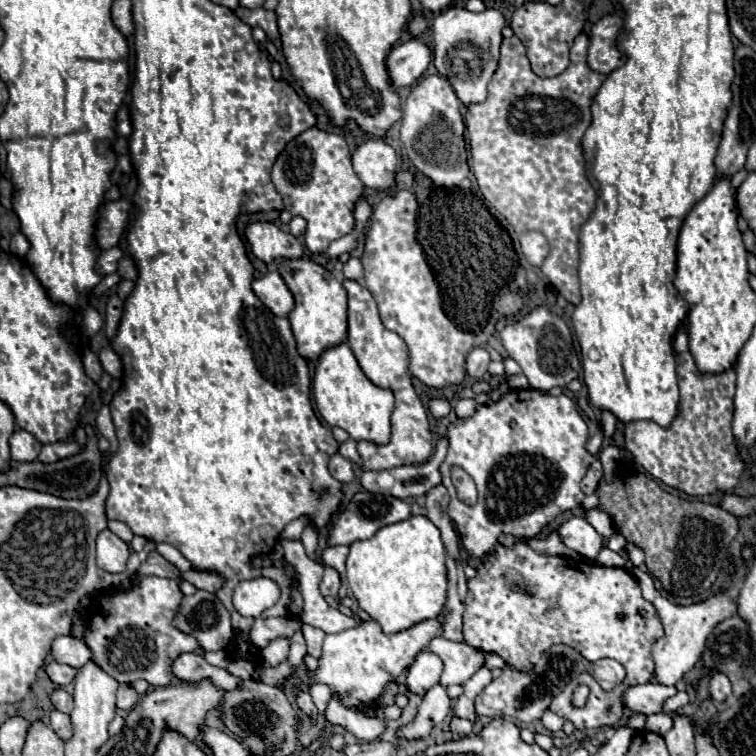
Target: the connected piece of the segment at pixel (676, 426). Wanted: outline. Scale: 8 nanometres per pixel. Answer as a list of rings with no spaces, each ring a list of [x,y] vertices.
[[[677,353],[675,363],[681,395],[677,417],[669,427],[659,427],[651,421],[631,421],[625,427],[625,445],[637,465],[669,487],[685,491],[691,497],[727,493],[745,471],[731,433],[735,367],[721,375],[701,375],[689,353]]]

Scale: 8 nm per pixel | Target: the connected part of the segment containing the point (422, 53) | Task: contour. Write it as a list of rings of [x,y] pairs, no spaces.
[[[411,39],[399,45],[393,45],[387,55],[387,73],[391,87],[407,87],[415,83],[431,63],[431,51],[427,43]]]

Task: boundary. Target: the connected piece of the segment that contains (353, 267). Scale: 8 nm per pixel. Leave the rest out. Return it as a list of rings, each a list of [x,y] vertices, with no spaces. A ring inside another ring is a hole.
[[[351,257],[345,267],[343,267],[343,275],[347,279],[355,279],[357,283],[363,283],[363,265],[359,261],[359,257]]]

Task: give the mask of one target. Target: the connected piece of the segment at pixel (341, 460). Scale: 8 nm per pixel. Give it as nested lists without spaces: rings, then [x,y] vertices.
[[[339,453],[331,457],[331,461],[329,461],[329,471],[331,471],[331,475],[333,475],[337,481],[341,481],[341,483],[351,483],[351,481],[355,479],[353,465],[351,465],[345,457],[341,457]]]

